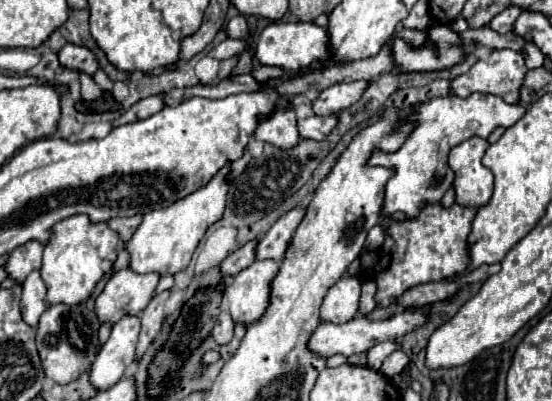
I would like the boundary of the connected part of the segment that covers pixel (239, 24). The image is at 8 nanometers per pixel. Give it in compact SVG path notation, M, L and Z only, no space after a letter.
M235 16L227 24L229 38L247 38L247 20L243 16Z

